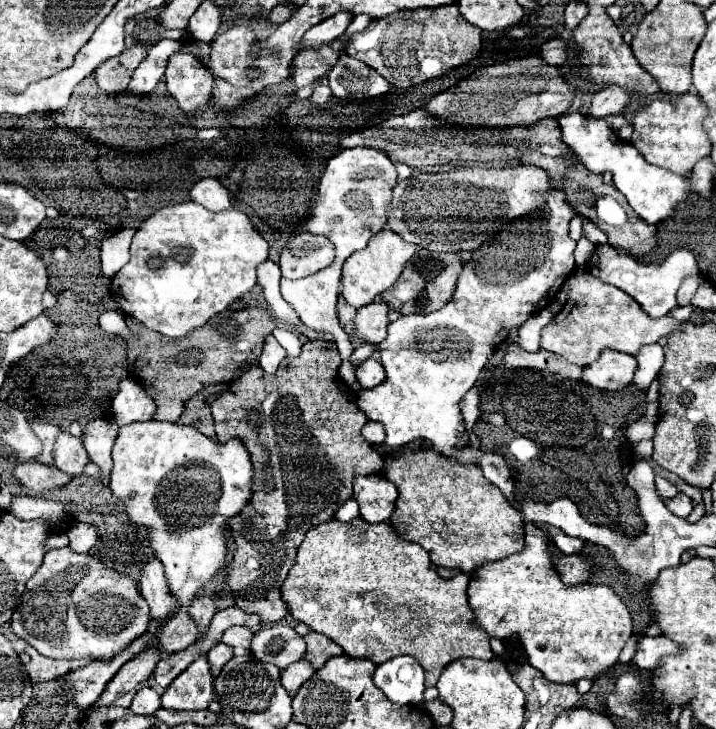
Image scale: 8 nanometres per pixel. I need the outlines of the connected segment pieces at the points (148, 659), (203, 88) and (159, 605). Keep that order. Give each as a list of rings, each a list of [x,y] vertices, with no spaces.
[[[150,645],[150,649],[142,649],[142,653],[138,653],[138,657],[134,657],[134,661],[128,661],[126,665],[122,665],[122,669],[106,685],[106,691],[96,701],[96,707],[112,705],[118,695],[132,691],[134,687],[144,683],[154,673],[154,665],[158,665],[160,657],[162,657],[162,653],[158,653],[158,649],[154,649],[154,645]]]
[[[174,53],[166,67],[168,93],[178,101],[180,109],[194,117],[208,103],[212,91],[212,73],[202,67],[190,53]]]
[[[148,557],[140,567],[140,593],[150,605],[150,615],[154,623],[166,621],[174,615],[174,599],[166,589],[166,579],[162,571],[162,563],[156,557]]]

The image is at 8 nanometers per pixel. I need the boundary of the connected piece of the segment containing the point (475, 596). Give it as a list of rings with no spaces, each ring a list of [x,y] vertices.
[[[526,523],[524,531],[526,531],[526,541],[524,541],[524,547],[522,547],[520,553],[514,553],[514,555],[504,557],[504,559],[500,559],[500,561],[486,563],[486,565],[478,567],[478,569],[474,571],[474,575],[470,577],[470,585],[468,585],[468,603],[470,603],[472,611],[474,611],[476,623],[478,623],[478,627],[480,627],[482,631],[488,633],[488,637],[498,637],[498,639],[518,637],[520,643],[522,643],[522,647],[524,647],[524,651],[526,651],[526,655],[528,655],[528,663],[530,663],[530,659],[532,659],[530,665],[532,665],[534,669],[538,669],[538,671],[540,671],[548,681],[552,681],[552,683],[560,683],[560,685],[576,685],[580,679],[594,681],[594,677],[598,677],[598,675],[610,671],[610,669],[618,663],[618,657],[620,657],[622,647],[624,647],[626,641],[632,637],[632,617],[630,617],[630,611],[626,609],[626,605],[622,603],[622,599],[614,593],[614,589],[608,587],[608,585],[592,585],[592,583],[564,585],[564,583],[560,581],[560,577],[558,577],[558,571],[556,571],[554,563],[552,563],[552,557],[550,557],[550,551],[548,551],[548,547],[550,547],[550,539],[546,537],[546,533],[544,533],[542,529],[538,529],[536,525],[532,525],[532,523]]]

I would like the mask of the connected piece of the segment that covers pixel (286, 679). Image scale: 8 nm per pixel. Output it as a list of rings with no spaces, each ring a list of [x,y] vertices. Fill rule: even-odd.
[[[296,661],[294,665],[288,665],[286,671],[282,671],[280,681],[282,681],[282,685],[286,687],[286,691],[288,691],[290,695],[294,695],[294,693],[300,689],[300,685],[302,685],[306,679],[310,679],[314,673],[316,673],[316,671],[314,671],[314,667],[312,667],[308,661]]]

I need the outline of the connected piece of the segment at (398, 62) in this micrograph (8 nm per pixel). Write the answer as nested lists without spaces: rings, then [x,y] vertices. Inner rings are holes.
[[[456,5],[436,9],[396,11],[386,19],[370,23],[362,33],[350,37],[346,53],[376,69],[394,87],[406,89],[434,77],[444,75],[450,67],[458,67],[476,57],[482,45],[482,31],[470,25]]]

